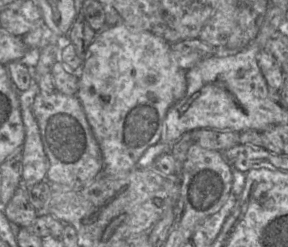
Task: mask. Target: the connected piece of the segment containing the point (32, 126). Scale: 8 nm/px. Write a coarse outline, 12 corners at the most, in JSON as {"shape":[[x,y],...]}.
{"shape":[[37,81],[19,93],[23,185],[46,179],[48,159],[32,107]]}

